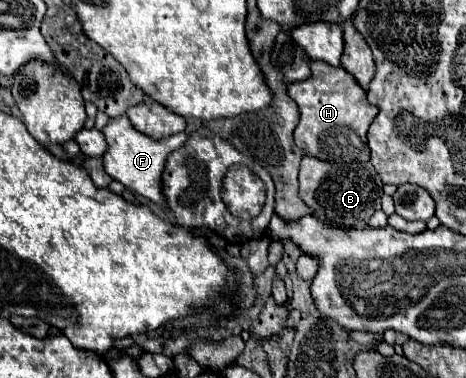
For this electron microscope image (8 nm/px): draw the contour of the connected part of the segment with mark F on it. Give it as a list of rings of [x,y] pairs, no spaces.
[[[119,117],[119,119],[111,119],[107,123],[107,127],[103,129],[103,135],[109,145],[105,159],[103,159],[107,173],[113,179],[117,179],[119,183],[123,183],[127,189],[131,189],[133,193],[149,199],[151,203],[155,203],[161,209],[167,209],[165,195],[163,195],[165,163],[173,151],[177,151],[181,145],[185,145],[187,133],[177,133],[173,137],[165,137],[163,141],[153,141],[153,139],[145,137],[143,133],[137,133],[133,129],[133,125],[129,125],[127,117]]]

